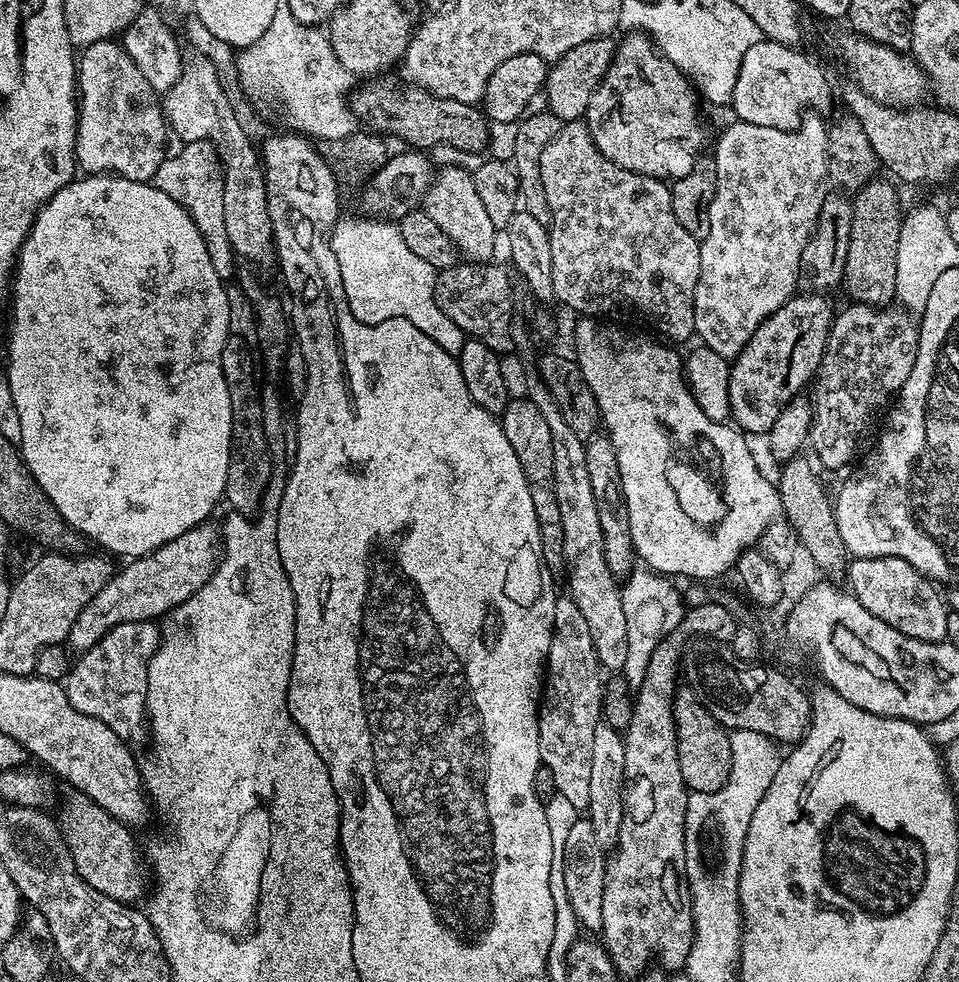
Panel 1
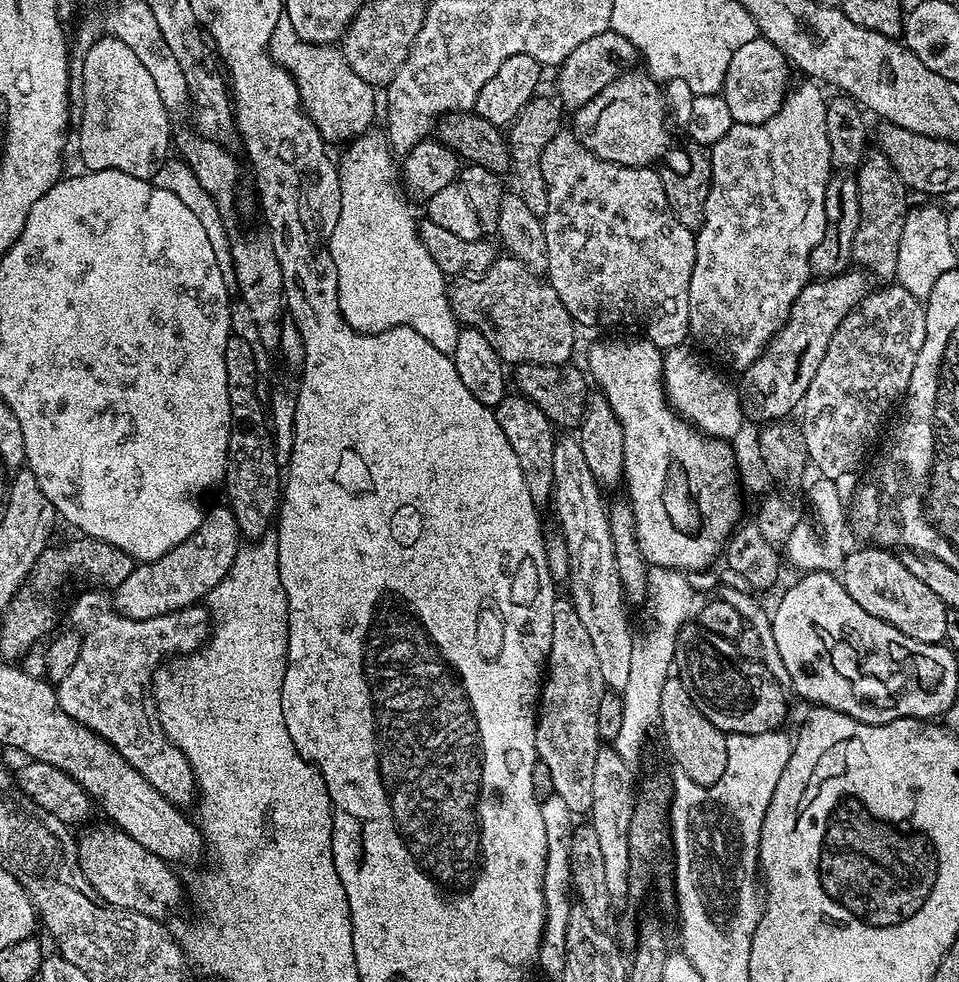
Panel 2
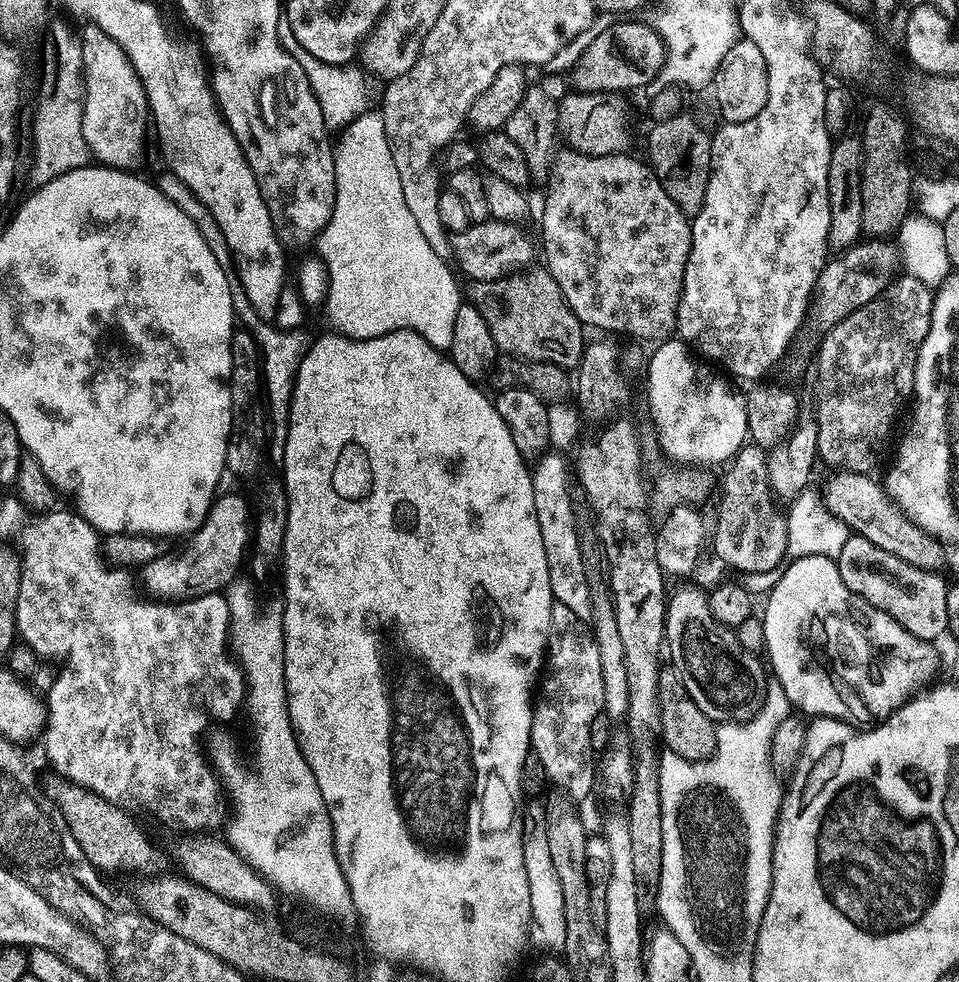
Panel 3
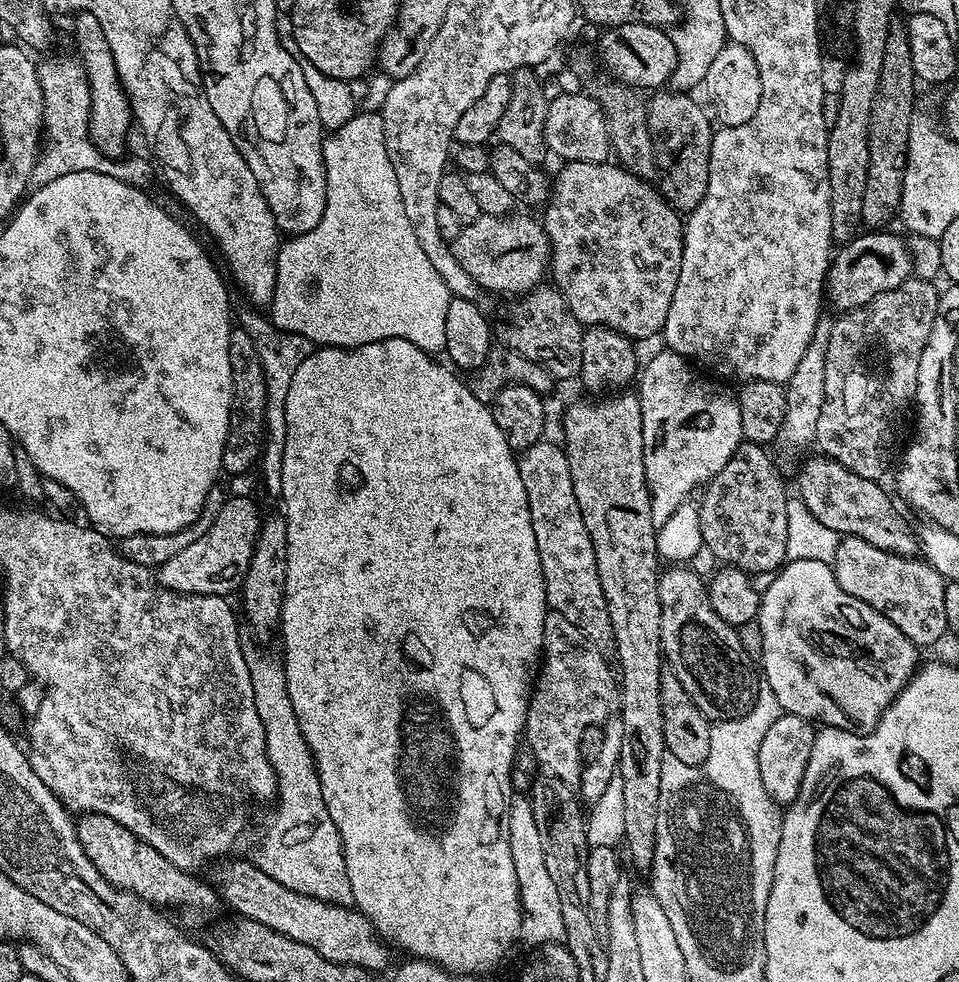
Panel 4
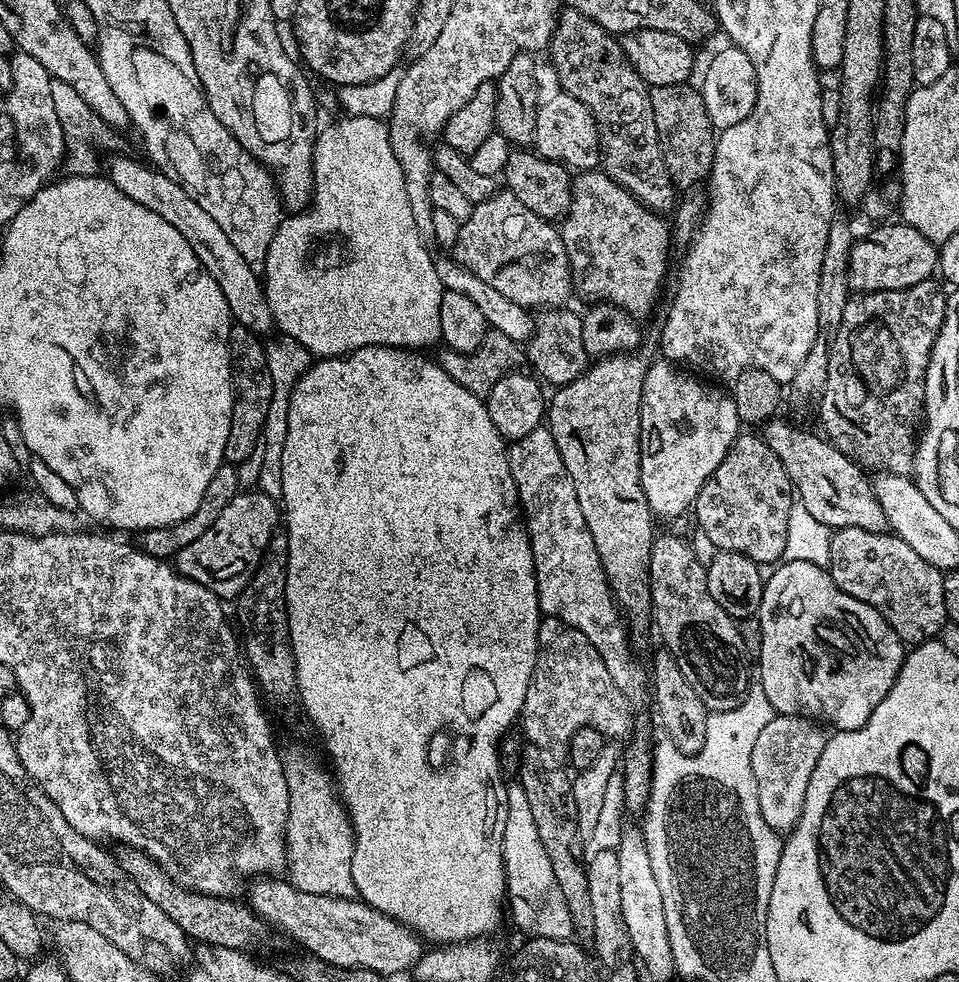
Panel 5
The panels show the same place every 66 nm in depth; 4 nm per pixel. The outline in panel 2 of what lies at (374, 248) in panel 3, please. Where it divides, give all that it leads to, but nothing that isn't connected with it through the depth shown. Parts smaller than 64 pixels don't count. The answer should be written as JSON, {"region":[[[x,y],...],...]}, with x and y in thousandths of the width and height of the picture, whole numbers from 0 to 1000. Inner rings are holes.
{"region":[[[385,132],[371,140],[360,150],[363,152],[359,160],[352,163],[355,217],[352,230],[348,230],[348,238],[342,243],[342,254],[352,275],[352,312],[359,326],[369,336],[390,339],[423,332],[436,336],[453,356],[461,356],[461,360],[470,363],[473,352],[478,352],[481,331],[467,307],[468,286],[438,244],[435,221],[430,221],[429,214],[417,205],[415,175],[409,172],[411,159],[406,152],[404,137],[392,133]]]}

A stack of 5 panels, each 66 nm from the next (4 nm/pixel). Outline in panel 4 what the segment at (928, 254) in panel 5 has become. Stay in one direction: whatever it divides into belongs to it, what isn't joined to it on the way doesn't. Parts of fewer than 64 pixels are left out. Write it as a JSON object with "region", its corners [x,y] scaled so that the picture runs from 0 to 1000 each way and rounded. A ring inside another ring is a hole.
{"region":[[[905,234],[900,238],[894,239],[892,242],[883,245],[879,249],[877,257],[873,256],[869,260],[863,270],[863,280],[861,282],[861,305],[869,310],[873,315],[873,319],[879,320],[898,314],[903,308],[907,308],[907,303],[911,303],[921,297],[932,295],[936,291],[941,291],[941,287],[945,287],[952,280],[951,272],[951,254],[946,243],[942,244],[938,240],[933,240],[927,234]]]}

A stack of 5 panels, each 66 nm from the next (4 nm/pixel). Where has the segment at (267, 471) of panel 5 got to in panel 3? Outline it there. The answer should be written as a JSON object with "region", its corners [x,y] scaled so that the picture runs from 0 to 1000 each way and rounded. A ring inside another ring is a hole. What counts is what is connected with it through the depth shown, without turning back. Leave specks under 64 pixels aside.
{"region":[[[249,284],[242,285],[242,289],[239,290],[239,298],[243,323],[255,337],[263,339],[263,343],[267,346],[268,353],[271,355],[273,393],[282,435],[279,466],[283,471],[285,469],[288,475],[292,475],[295,474],[297,466],[297,452],[298,444],[301,442],[301,420],[306,407],[306,395],[309,392],[314,367],[321,358],[325,344],[324,341],[321,342],[311,336],[300,338],[302,335],[283,332],[278,327],[269,323]]]}

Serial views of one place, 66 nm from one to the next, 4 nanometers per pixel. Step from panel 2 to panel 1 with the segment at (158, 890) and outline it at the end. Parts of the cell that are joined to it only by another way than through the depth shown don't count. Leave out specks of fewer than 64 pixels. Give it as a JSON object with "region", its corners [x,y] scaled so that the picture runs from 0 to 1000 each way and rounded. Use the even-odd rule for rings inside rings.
{"region":[[[75,804],[70,809],[72,811],[68,815],[66,812],[60,823],[60,842],[80,890],[95,904],[119,914],[124,921],[138,923],[149,918],[156,904],[156,892],[151,881],[150,884],[146,881],[148,868],[142,865],[142,855],[133,848],[137,847],[135,840],[106,825],[102,817],[90,813],[86,808]]]}

